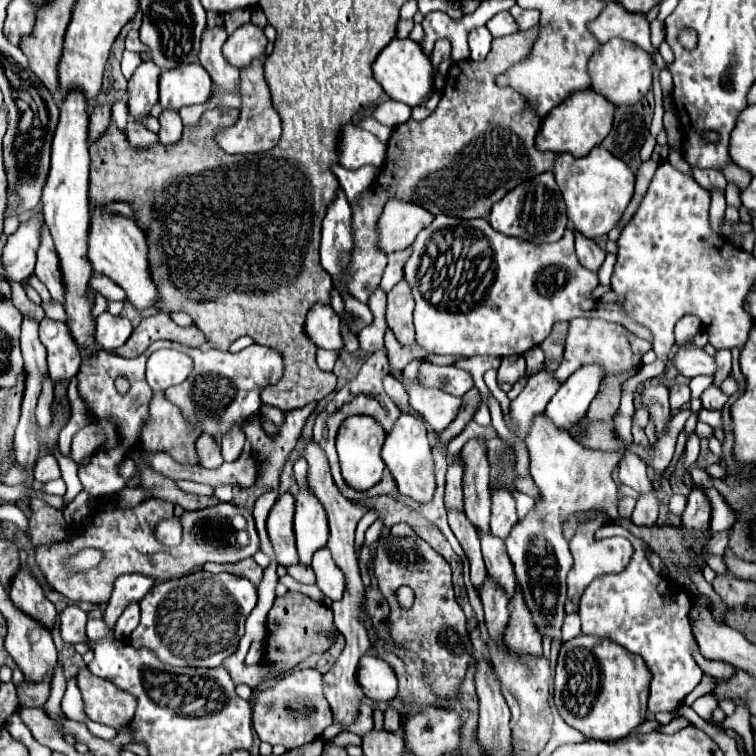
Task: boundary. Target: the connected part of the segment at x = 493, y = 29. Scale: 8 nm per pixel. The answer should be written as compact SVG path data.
M498 12L496 16L492 16L486 22L486 28L490 30L490 34L494 38L500 38L500 36L506 36L506 34L512 34L512 32L518 32L518 26L516 26L514 18L510 16L510 12Z

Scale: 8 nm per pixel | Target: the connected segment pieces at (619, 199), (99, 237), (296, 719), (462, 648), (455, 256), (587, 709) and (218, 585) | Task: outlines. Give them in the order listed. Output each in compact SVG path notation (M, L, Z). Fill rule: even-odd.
M596 146L584 158L558 154L554 164L554 176L566 202L568 220L572 222L576 232L590 240L606 236L620 222L634 194L634 172L602 146Z
M102 206L92 210L90 218L90 234L88 234L88 256L94 272L112 278L118 286L124 288L128 302L132 302L138 310L152 308L158 300L158 290L150 278L148 260L146 260L146 236L130 218L102 218Z
M296 668L282 676L272 688L254 692L254 730L262 742L272 746L282 744L286 750L322 738L322 732L332 724L332 710L322 692L322 674L314 668Z
M396 524L374 548L374 576L390 604L392 640L424 660L424 680L440 698L452 698L460 688L472 662L472 642L466 632L466 616L454 598L450 564L426 544L408 524ZM410 586L416 594L414 606L402 610L394 598L396 588Z
M436 216L428 228L424 228L416 242L410 260L404 266L404 278L412 288L412 296L416 300L414 310L414 326L416 326L416 342L434 354L452 354L452 356L474 356L474 354L492 354L498 358L524 354L526 350L540 346L554 322L572 320L574 316L584 318L604 318L610 322L618 322L634 332L638 338L650 342L650 332L646 326L638 326L638 322L630 322L626 318L626 310L616 302L602 302L592 296L598 286L598 276L586 270L574 252L574 232L566 228L566 234L552 244L532 244L520 238L510 238L498 234L486 218L476 220L460 220L450 216ZM422 254L426 254L426 298L418 294L418 262L422 262Z
M576 636L562 644L556 664L556 678L554 678L554 704L558 714L564 718L568 726L578 730L586 740L622 740L626 738L636 726L646 720L646 702L648 702L648 686L650 686L650 670L642 662L642 658L622 650L622 646L594 638L594 636Z
M198 570L178 580L158 582L140 600L140 624L130 634L130 646L154 650L170 666L218 668L236 652L244 636L244 620L254 610L258 594L252 582L234 574L210 574Z

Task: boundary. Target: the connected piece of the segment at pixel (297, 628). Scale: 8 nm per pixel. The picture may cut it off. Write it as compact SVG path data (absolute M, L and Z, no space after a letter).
M286 592L282 598L274 600L274 608L268 612L266 618L266 630L268 630L268 640L264 642L264 662L268 662L268 666L276 670L266 680L274 680L282 672L298 666L308 656L322 654L328 648L332 648L334 640L330 640L328 634L332 634L336 626L332 620L332 610L328 606L312 602L312 598L300 592Z

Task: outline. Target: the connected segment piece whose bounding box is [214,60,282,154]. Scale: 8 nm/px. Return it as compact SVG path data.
M256 60L254 64L246 66L246 70L240 70L240 94L242 94L242 106L240 106L240 118L230 128L216 130L214 138L218 146L226 154L248 154L248 152L266 152L274 148L280 140L280 116L272 106L270 100L270 88L264 80L264 64L262 60Z

